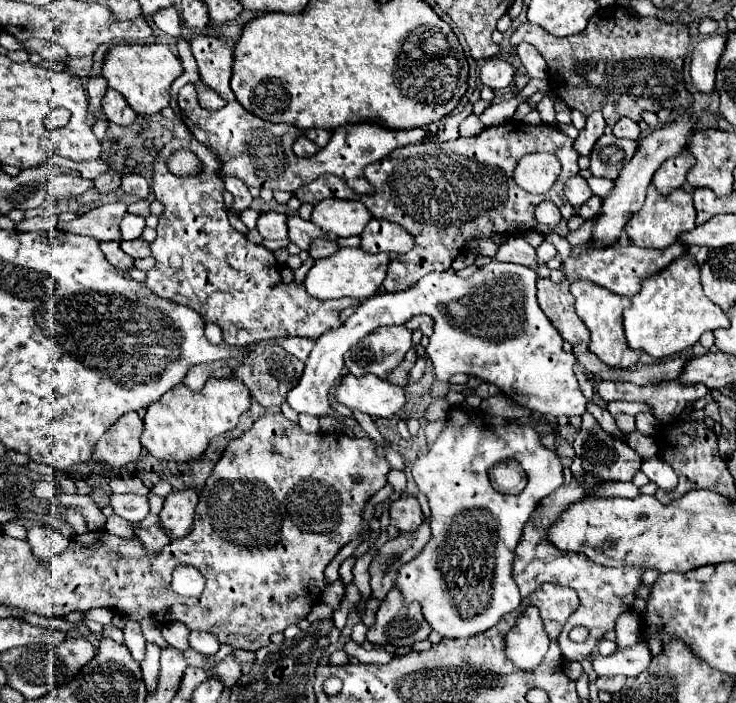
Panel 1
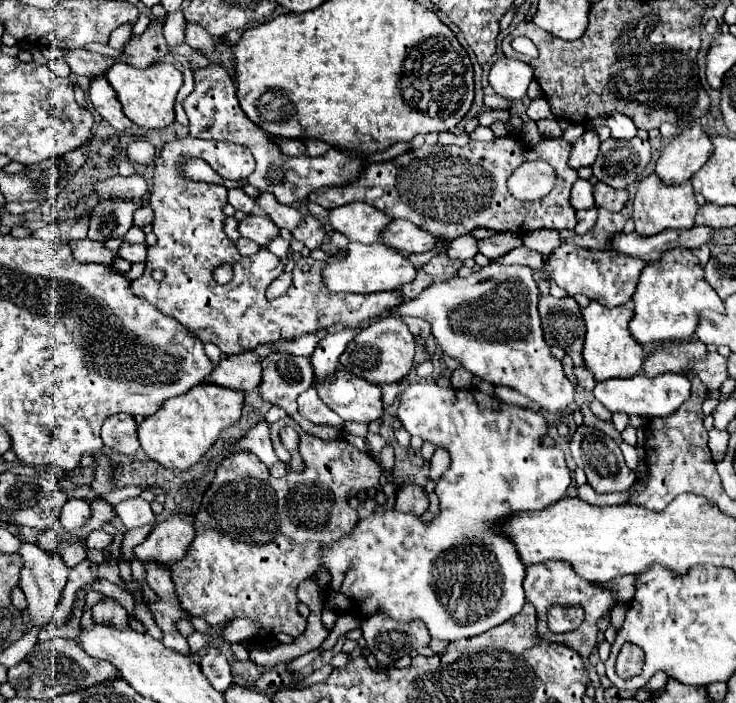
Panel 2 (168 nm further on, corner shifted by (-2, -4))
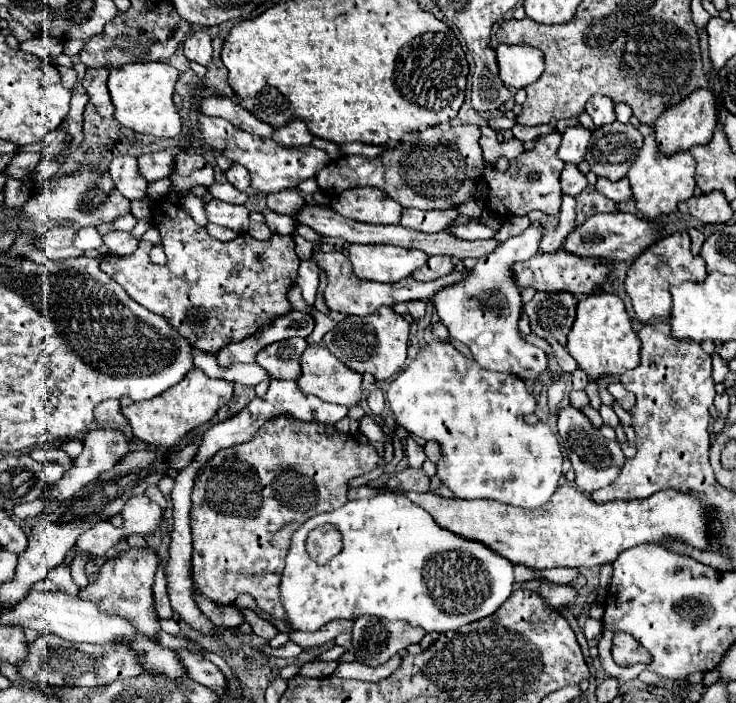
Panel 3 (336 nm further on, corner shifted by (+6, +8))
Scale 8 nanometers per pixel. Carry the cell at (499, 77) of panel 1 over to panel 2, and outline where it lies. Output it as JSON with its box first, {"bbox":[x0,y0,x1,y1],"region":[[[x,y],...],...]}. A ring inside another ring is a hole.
{"bbox":[489,56,533,100],"region":[[[507,56],[499,58],[489,74],[491,88],[509,100],[525,98],[531,80],[533,80],[533,68],[523,60]]]}

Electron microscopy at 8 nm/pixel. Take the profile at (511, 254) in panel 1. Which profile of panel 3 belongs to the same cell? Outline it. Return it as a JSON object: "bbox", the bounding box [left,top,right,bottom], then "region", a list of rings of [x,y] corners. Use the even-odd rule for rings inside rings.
{"bbox":[449,220,497,240],"region":[[[471,220],[471,222],[461,224],[461,226],[451,226],[449,232],[461,240],[483,240],[483,238],[493,238],[497,234],[497,230],[485,226],[477,220]]]}

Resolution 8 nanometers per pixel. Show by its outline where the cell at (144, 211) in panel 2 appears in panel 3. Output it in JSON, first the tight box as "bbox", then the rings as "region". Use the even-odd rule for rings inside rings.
{"bbox":[97,212,137,236],"region":[[[129,212],[129,214],[119,216],[117,220],[113,220],[113,222],[109,222],[109,224],[101,224],[101,226],[97,226],[97,230],[99,230],[103,236],[109,234],[109,232],[113,232],[113,230],[125,230],[125,232],[131,232],[133,226],[135,226],[135,222],[137,222],[137,218]]]}

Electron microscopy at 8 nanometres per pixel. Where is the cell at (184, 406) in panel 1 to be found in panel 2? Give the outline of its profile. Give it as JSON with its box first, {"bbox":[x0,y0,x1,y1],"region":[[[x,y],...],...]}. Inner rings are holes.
{"bbox":[137,384,243,470],"region":[[[197,384],[185,396],[175,396],[167,400],[159,412],[145,418],[137,426],[137,436],[145,454],[171,470],[187,470],[201,460],[201,456],[219,438],[221,430],[235,424],[241,418],[243,394],[217,384]]]}

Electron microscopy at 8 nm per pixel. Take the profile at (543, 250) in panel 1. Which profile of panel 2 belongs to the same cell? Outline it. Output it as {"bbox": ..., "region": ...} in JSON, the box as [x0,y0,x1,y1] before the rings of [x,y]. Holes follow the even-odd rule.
{"bbox":[489,246,545,270],"region":[[[519,246],[495,260],[489,260],[489,262],[495,262],[495,264],[523,264],[523,266],[529,266],[533,270],[541,270],[541,264],[545,262],[543,256],[535,250],[529,250],[525,246]]]}

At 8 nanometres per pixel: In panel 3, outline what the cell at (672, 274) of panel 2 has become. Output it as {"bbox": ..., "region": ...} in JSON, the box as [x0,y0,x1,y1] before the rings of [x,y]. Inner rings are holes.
{"bbox":[625,232,707,324],"region":[[[675,232],[671,236],[663,236],[659,242],[649,246],[641,256],[635,258],[635,262],[627,270],[625,278],[625,290],[631,296],[633,310],[639,318],[641,324],[653,318],[669,318],[671,312],[671,296],[669,288],[673,284],[683,284],[683,282],[703,282],[707,272],[705,272],[705,262],[701,256],[691,254],[691,240],[687,232]]]}

